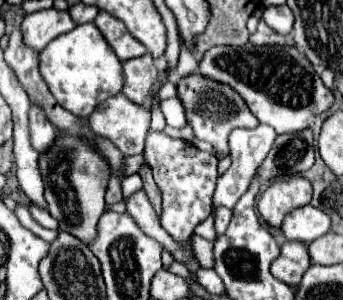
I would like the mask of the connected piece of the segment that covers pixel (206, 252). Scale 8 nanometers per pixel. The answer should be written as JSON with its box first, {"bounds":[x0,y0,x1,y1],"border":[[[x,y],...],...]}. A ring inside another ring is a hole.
{"bounds":[192,236,214,268],"border":[[[192,236],[192,242],[194,242],[194,252],[196,252],[196,258],[200,262],[202,268],[214,268],[214,254],[212,254],[212,242],[200,238],[200,236]]]}

